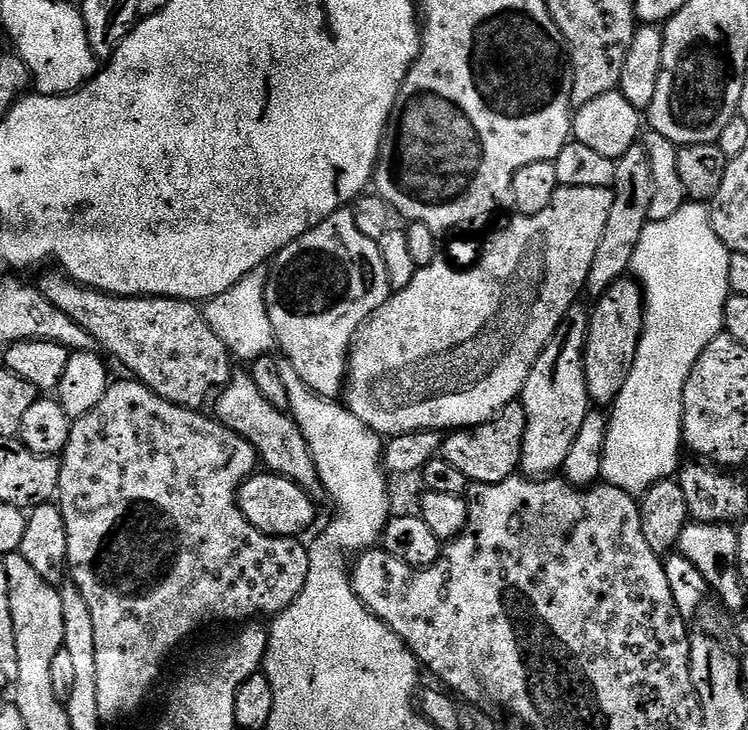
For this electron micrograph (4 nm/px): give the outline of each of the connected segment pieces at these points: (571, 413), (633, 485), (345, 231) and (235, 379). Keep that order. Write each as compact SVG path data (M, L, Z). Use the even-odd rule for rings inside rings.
M580 302L572 305L524 383L522 403L526 410L526 438L522 442L520 468L533 478L556 474L563 469L566 454L570 454L570 446L590 410L584 369L590 312L582 305Z
M704 202L684 204L682 210L678 210L678 214L670 214L670 218L653 220L642 230L642 238L634 250L631 271L634 273L635 279L639 280L644 294L644 332L640 335L640 341L638 342L638 354L634 358L634 370L630 370L630 378L626 378L626 386L622 386L622 394L618 394L616 403L610 412L608 433L606 434L606 454L602 462L603 479L607 483L618 485L620 488L633 494L643 494L658 481L677 475L678 469L682 464L680 448L682 449L682 429L684 427L684 387L690 378L690 370L698 362L702 350L706 350L708 343L725 331L724 307L730 295L728 279L730 278L731 257L732 253L720 241L718 234L714 230L712 213L709 205Z
M351 210L330 214L314 230L302 234L290 246L286 246L274 257L267 286L268 313L276 331L279 351L292 359L299 379L312 391L329 398L339 397L346 384L348 357L352 342L360 325L372 319L372 315L384 305L394 291L386 274L386 262L382 258L379 243L371 240L356 225Z
M250 374L233 375L232 379L219 389L215 400L215 415L220 423L227 428L233 428L238 435L251 441L267 471L275 472L277 476L290 476L296 484L309 490L321 487L316 462L302 430L285 409L276 408L267 400Z

